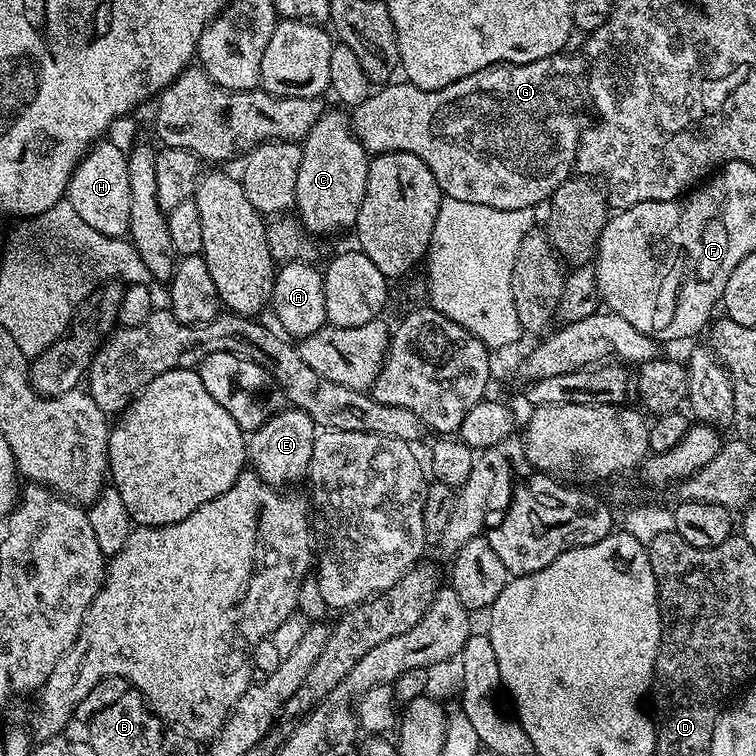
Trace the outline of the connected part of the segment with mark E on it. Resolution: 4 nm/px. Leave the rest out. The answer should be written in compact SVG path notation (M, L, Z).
M281 410L269 418L257 432L247 437L247 459L256 475L273 486L292 484L295 480L303 481L308 475L308 463L317 431L310 414L299 410Z

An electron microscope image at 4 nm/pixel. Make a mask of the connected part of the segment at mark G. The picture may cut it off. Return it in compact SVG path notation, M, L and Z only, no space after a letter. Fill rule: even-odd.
M568 55L547 56L538 62L526 62L525 64L491 64L489 68L478 70L466 78L458 78L458 82L450 82L450 86L442 86L438 90L422 90L407 82L401 82L401 84L389 82L377 87L372 96L366 98L366 102L359 104L351 113L350 119L354 125L354 135L368 149L369 153L405 152L422 158L422 162L426 162L426 166L430 166L441 193L450 198L458 198L458 202L478 202L482 206L494 206L494 210L535 209L536 204L543 205L548 202L554 192L570 179L574 172L576 152L580 149L582 135L580 115L584 112L584 104L586 108L588 73L583 55Z

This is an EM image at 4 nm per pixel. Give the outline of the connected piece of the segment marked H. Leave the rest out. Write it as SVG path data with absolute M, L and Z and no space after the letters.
M106 138L93 144L72 172L66 200L74 206L74 210L78 210L78 218L82 218L86 226L94 226L98 234L106 234L113 238L127 237L132 215L130 170L126 153L118 150L118 146L114 146Z

